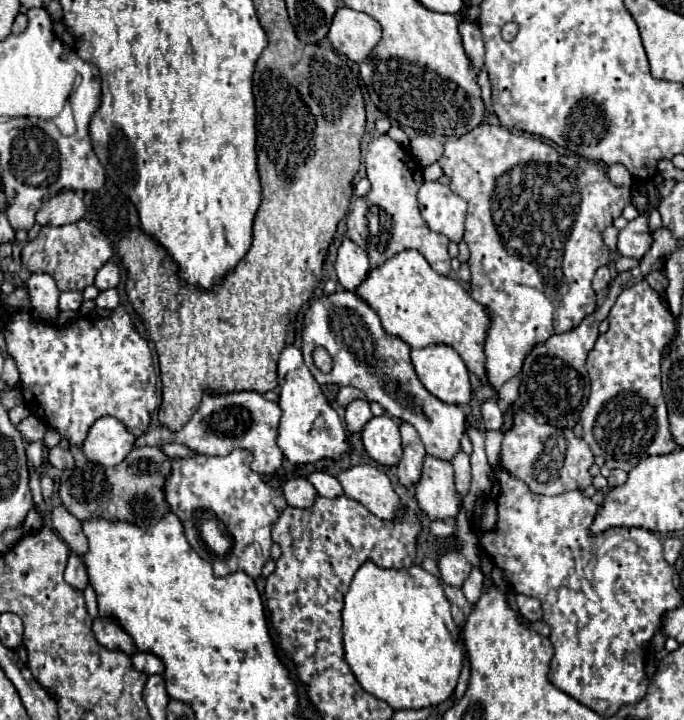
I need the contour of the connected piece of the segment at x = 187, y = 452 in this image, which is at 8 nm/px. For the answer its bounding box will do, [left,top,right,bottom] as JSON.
[158,444,194,458]

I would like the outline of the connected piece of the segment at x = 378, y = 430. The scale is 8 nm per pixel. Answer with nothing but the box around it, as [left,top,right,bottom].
[362,416,402,466]

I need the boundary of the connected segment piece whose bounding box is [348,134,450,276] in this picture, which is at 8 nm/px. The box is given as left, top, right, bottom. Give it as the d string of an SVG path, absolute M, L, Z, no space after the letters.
M388 134L374 138L364 154L366 178L372 188L366 196L354 198L348 214L348 238L352 238L360 248L368 252L370 266L376 268L394 254L414 248L428 260L434 272L450 274L450 256L448 256L448 238L432 232L418 208L418 188L424 184L422 168L408 156L408 152L396 144Z

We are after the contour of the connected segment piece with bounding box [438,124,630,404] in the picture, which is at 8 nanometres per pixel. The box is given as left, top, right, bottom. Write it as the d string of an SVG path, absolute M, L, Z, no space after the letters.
M482 124L460 138L450 138L444 144L444 154L438 160L438 164L442 166L444 174L450 178L450 184L448 184L450 190L468 202L464 242L470 248L470 260L468 260L468 266L472 272L470 296L486 308L486 314L490 318L490 326L488 326L486 340L484 340L486 380L476 390L478 404L484 404L488 400L498 400L500 386L520 374L520 366L524 364L524 358L528 356L528 350L532 350L532 346L546 342L552 334L562 334L562 332L574 330L588 314L592 314L596 310L596 292L592 288L592 278L594 278L594 272L608 262L608 254L610 254L602 242L602 230L612 224L614 216L622 214L626 204L630 204L630 188L616 188L598 164L592 164L580 156L560 156L552 146L548 146L546 142L542 142L536 136L520 136L520 134L506 130L504 126L490 126L490 124Z

